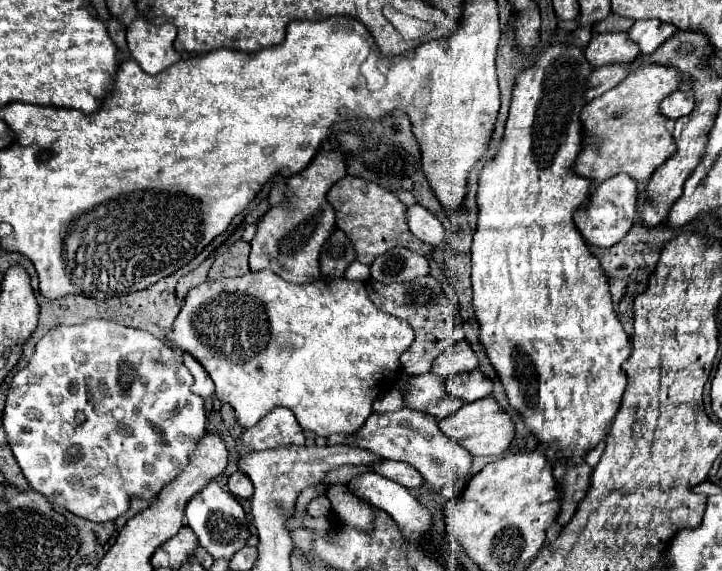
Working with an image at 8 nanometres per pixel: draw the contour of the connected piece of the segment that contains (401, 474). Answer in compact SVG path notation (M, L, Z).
M383 461L377 465L365 467L365 473L379 473L395 483L401 483L407 489L417 489L423 485L423 477L417 473L417 469L401 461Z

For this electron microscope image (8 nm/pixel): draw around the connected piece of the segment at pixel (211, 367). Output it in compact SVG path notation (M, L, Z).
M249 271L243 277L205 281L201 285L193 287L187 293L185 305L181 307L181 311L179 311L173 327L167 331L165 337L167 337L167 341L169 341L171 347L175 347L175 349L179 349L183 353L193 355L203 365L203 369L211 375L211 379L215 383L215 395L217 395L217 399L223 401L223 403L229 403L235 409L237 423L243 429L249 429L255 423L259 423L261 417L265 417L271 409L275 409L275 407L287 407L287 409L291 409L295 413L299 425L305 431L313 431L319 437L329 437L333 433L355 433L355 431L359 431L359 427L365 423L365 419L373 413L373 409L371 409L373 399L377 395L381 395L381 391L383 391L385 385L391 385L391 379L393 379L393 385L397 383L397 377L395 375L401 373L399 371L399 357L411 347L411 343L415 339L415 331L403 319L397 319L393 315L385 315L385 311L381 311L379 307L375 307L371 303L371 299L367 297L367 291L365 291L363 281L340 277L319 279L315 283L305 283L305 285L293 285L293 283L283 281L279 275L273 275L271 271L259 271L259 273Z

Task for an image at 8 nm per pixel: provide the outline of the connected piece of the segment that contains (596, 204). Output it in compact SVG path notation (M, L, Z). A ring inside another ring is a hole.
M615 175L611 179L597 183L591 191L591 199L587 203L589 207L585 207L585 211L575 213L573 217L585 243L597 247L611 247L619 243L629 233L637 219L637 197L639 197L637 181L633 181L629 175Z

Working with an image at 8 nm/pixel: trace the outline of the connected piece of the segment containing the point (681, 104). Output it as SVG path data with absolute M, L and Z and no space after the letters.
M681 87L679 91L671 93L661 103L661 113L669 119L679 119L691 113L691 91L687 87Z

